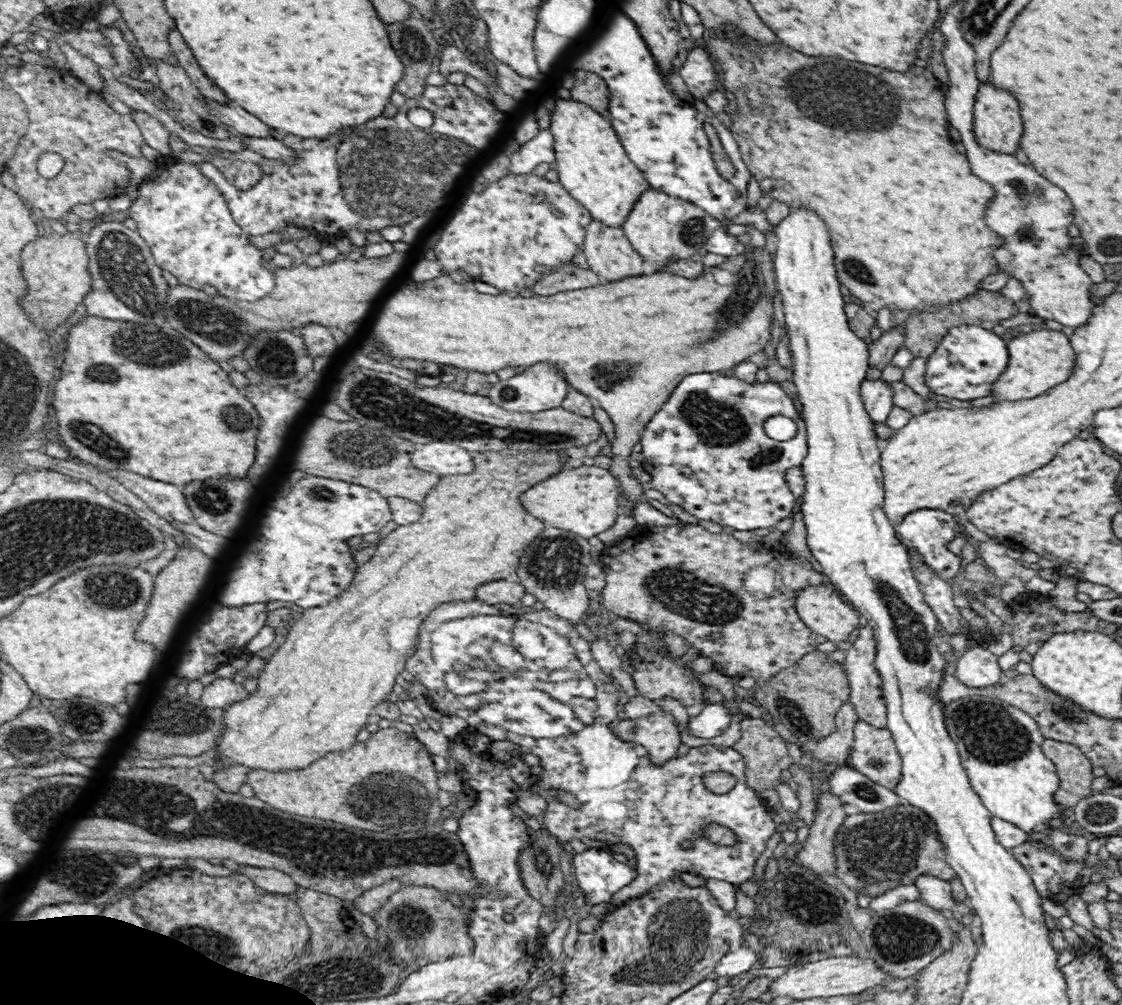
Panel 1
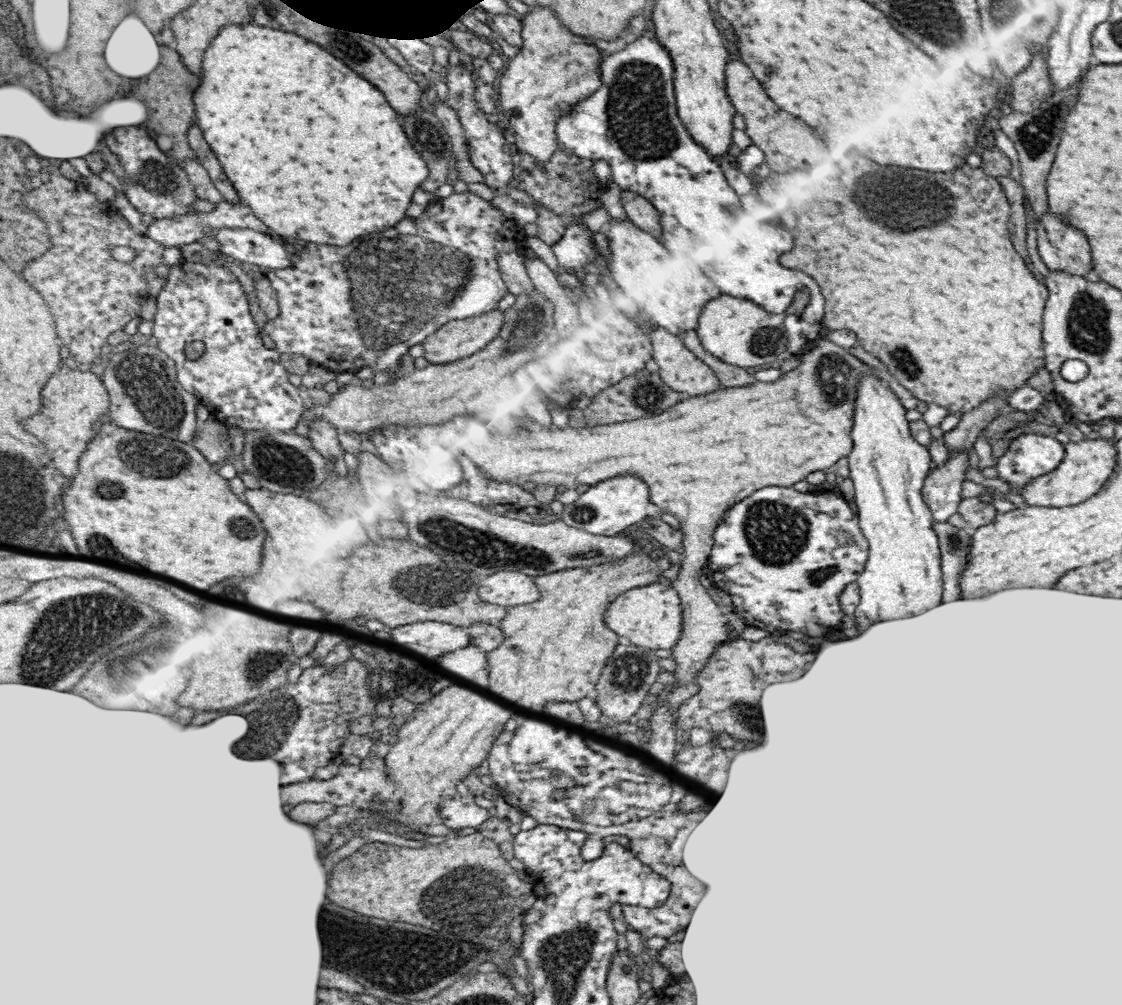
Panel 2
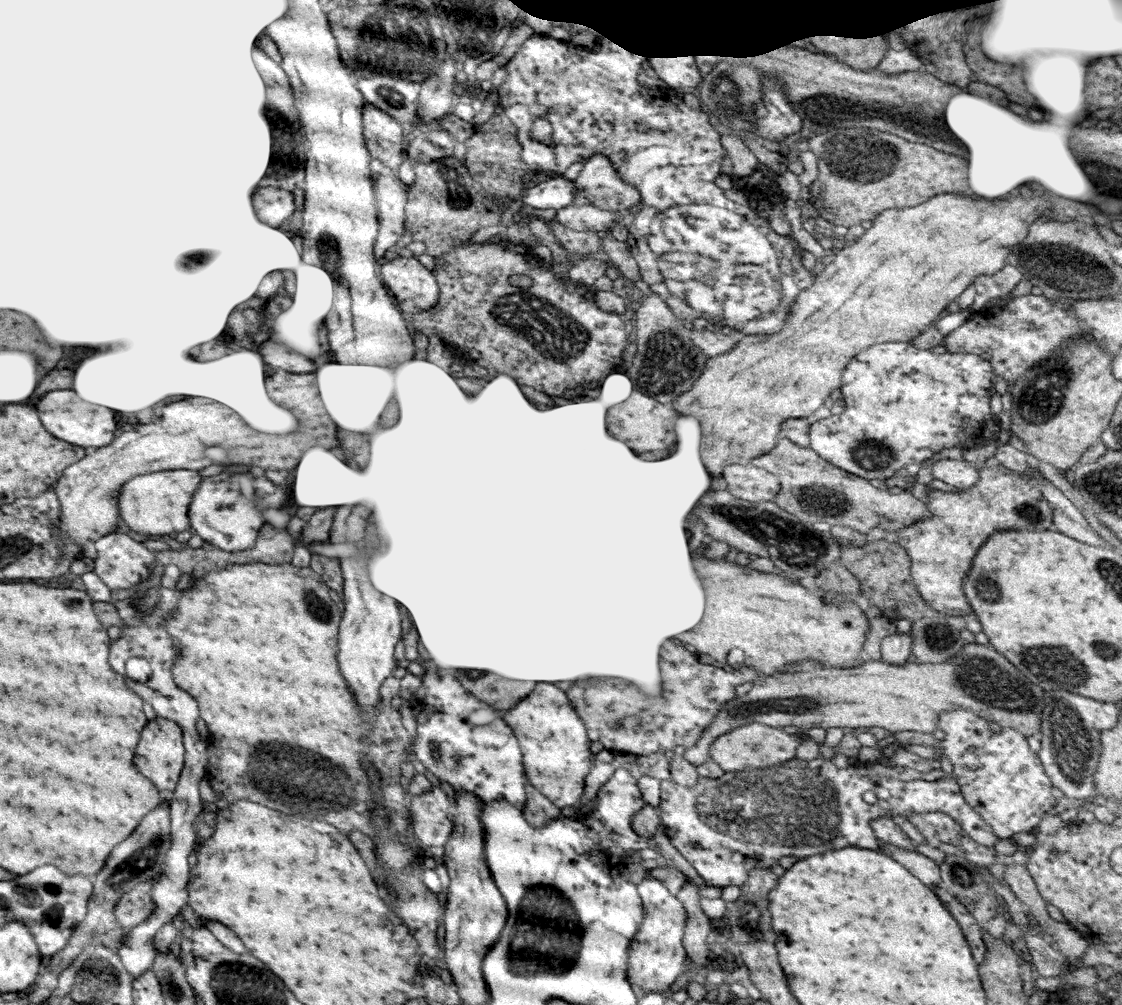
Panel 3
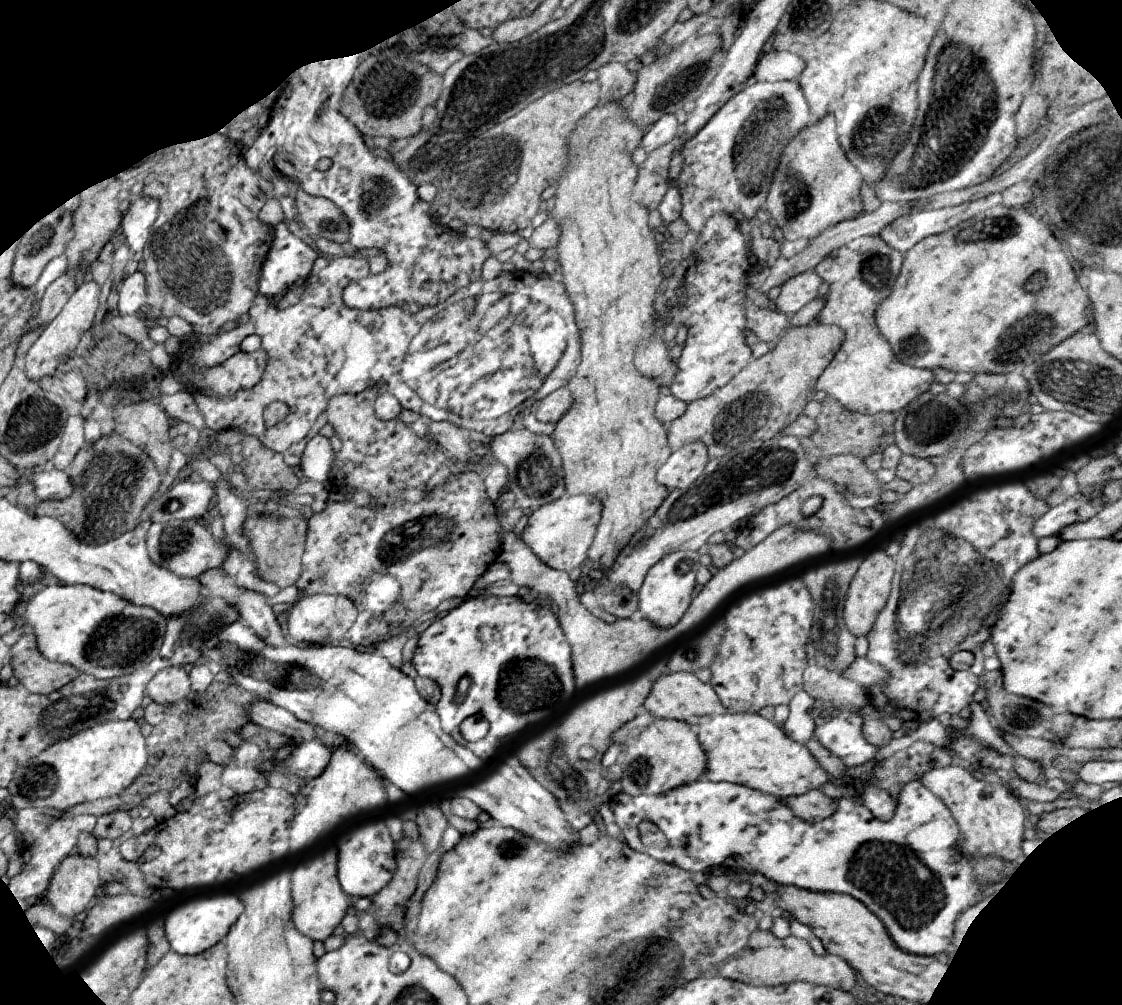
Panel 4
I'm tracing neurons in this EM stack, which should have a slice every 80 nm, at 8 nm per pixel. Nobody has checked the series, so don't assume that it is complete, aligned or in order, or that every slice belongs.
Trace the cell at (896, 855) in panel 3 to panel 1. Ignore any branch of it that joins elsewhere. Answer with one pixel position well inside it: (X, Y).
(243, 123)

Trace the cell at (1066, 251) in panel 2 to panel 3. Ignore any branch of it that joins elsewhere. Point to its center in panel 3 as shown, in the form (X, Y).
(161, 756)

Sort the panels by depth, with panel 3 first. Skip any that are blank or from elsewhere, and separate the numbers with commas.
3, 1, 4, 2

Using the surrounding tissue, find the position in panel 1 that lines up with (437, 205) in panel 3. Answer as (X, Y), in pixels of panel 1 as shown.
(814, 698)

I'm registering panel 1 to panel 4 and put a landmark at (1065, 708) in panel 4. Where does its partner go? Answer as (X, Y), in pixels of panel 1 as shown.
(372, 12)

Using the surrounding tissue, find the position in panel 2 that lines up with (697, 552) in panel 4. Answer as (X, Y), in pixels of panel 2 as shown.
(561, 518)

